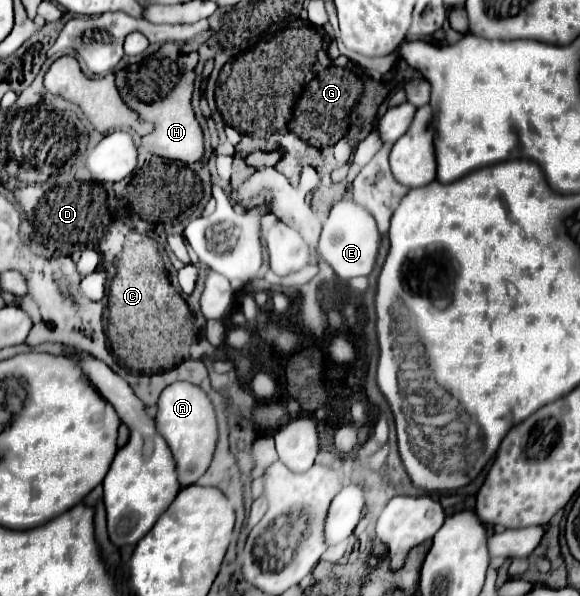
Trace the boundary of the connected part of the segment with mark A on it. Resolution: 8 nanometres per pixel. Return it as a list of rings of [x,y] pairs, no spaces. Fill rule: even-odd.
[[[186,381],[168,385],[162,391],[156,407],[158,407],[156,417],[154,417],[156,429],[166,439],[166,443],[174,455],[180,485],[188,487],[200,479],[200,475],[208,469],[208,465],[212,461],[212,453],[216,447],[216,439],[218,439],[214,407],[200,387],[186,383]]]

